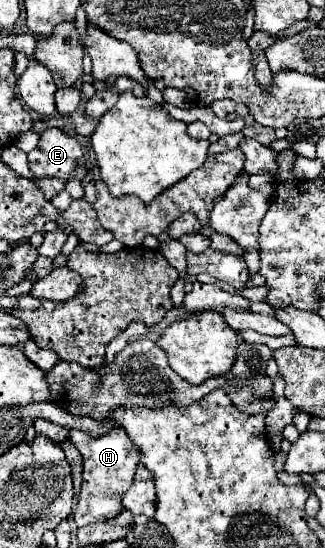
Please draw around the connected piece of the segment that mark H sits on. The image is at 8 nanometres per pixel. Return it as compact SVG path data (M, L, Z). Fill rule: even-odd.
M115 426L113 430L109 430L107 434L97 436L97 438L93 438L81 430L71 430L69 440L75 448L79 448L79 452L83 454L83 460L85 460L83 488L81 488L79 502L77 502L77 508L73 514L77 528L115 518L117 514L123 512L121 500L123 500L125 492L129 490L135 470L139 466L139 448L131 442L131 438L127 436L127 432L121 426Z

